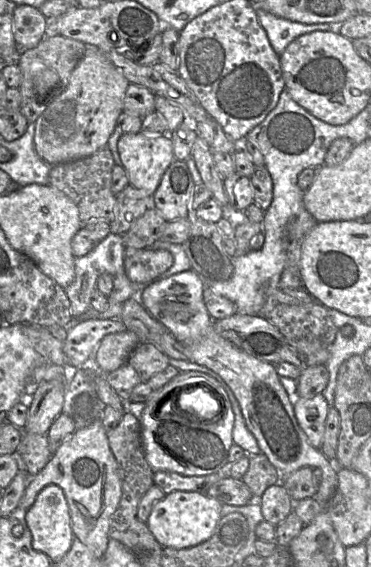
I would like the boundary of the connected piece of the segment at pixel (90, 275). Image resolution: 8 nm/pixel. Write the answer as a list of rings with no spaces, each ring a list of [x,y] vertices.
[[[110,232],[89,253],[75,257],[74,280],[64,289],[71,304],[73,319],[79,319],[91,308],[99,275],[124,273],[124,252],[122,235]]]

